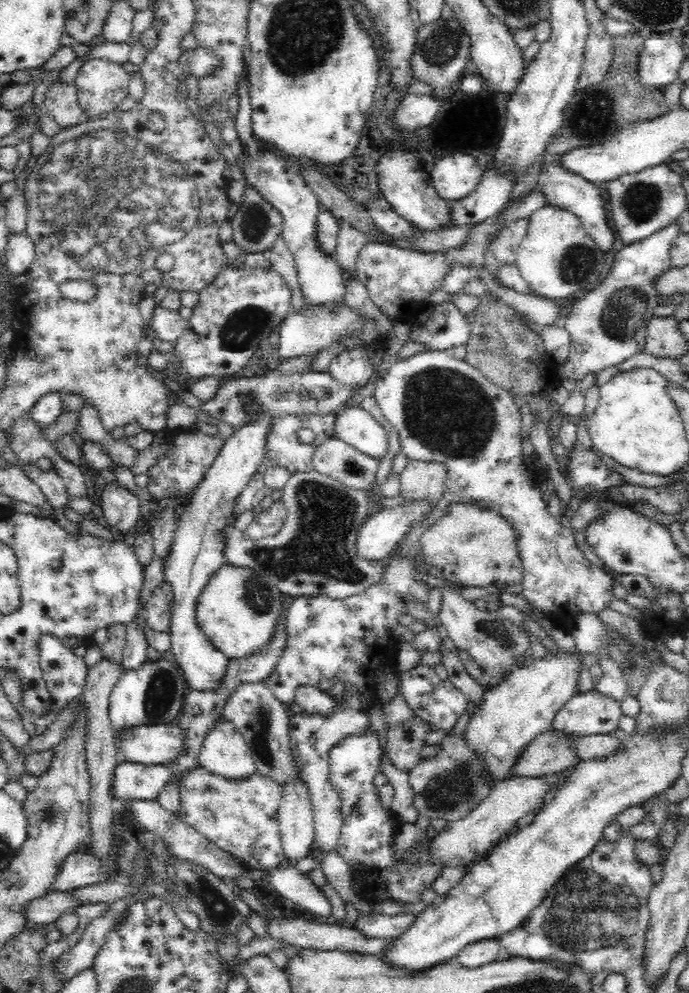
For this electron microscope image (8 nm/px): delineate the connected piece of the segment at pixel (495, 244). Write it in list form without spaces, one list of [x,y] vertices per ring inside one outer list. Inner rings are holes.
[[[528,218],[516,219],[496,234],[497,238],[491,242],[490,249],[499,263],[515,264],[519,246],[527,233],[528,222]]]

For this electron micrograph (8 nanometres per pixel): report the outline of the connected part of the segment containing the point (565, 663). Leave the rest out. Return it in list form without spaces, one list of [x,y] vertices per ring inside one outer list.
[[[548,652],[544,658],[526,662],[504,680],[484,692],[480,708],[475,710],[464,731],[468,743],[482,753],[492,781],[510,777],[510,770],[519,752],[540,733],[551,730],[555,712],[577,692],[577,682],[584,662],[578,652]]]

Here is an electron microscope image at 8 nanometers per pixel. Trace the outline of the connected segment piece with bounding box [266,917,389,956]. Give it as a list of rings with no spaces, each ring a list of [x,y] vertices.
[[[304,917],[301,918],[270,918],[266,927],[267,934],[274,940],[285,945],[300,946],[300,948],[315,949],[344,949],[344,951],[366,953],[367,955],[380,956],[381,952],[389,945],[389,939],[366,938],[354,928],[336,924],[316,924]]]

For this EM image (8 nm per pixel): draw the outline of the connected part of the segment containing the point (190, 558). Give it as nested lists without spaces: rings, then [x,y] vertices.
[[[256,414],[240,428],[234,428],[232,434],[223,440],[222,448],[204,480],[193,490],[192,500],[180,515],[174,530],[172,546],[164,564],[165,582],[173,592],[170,634],[171,650],[175,664],[187,680],[188,688],[211,689],[223,675],[229,663],[225,655],[219,652],[204,634],[196,622],[198,597],[210,578],[223,564],[223,536],[221,528],[234,524],[232,504],[239,492],[249,483],[252,475],[259,470],[267,452],[267,439],[274,425],[275,414]]]

